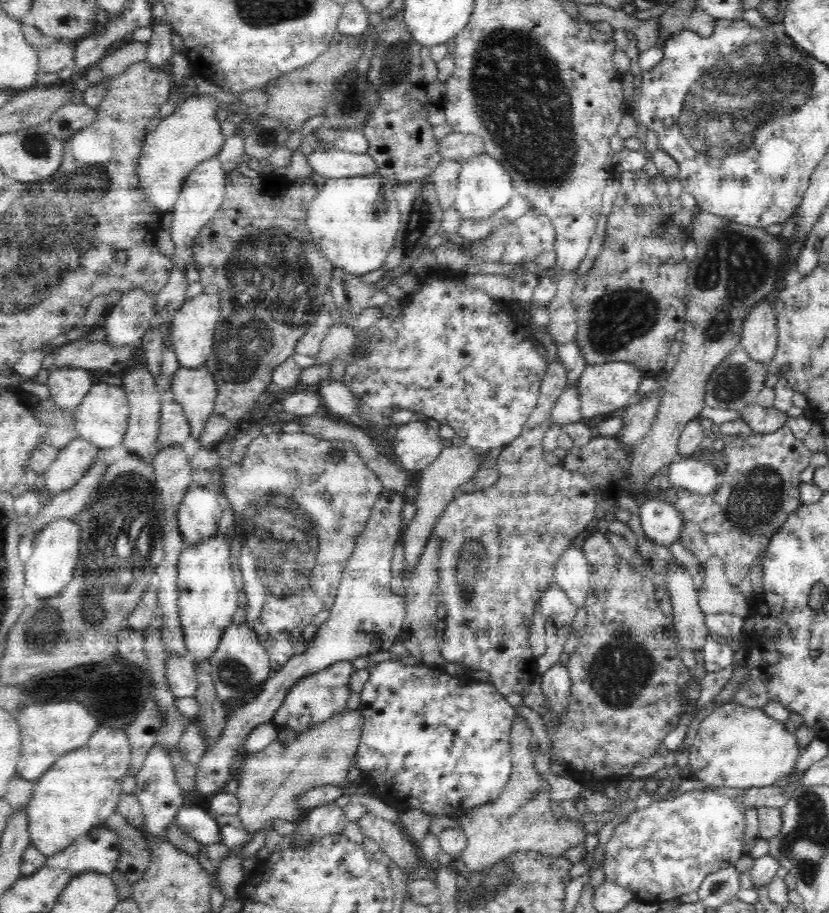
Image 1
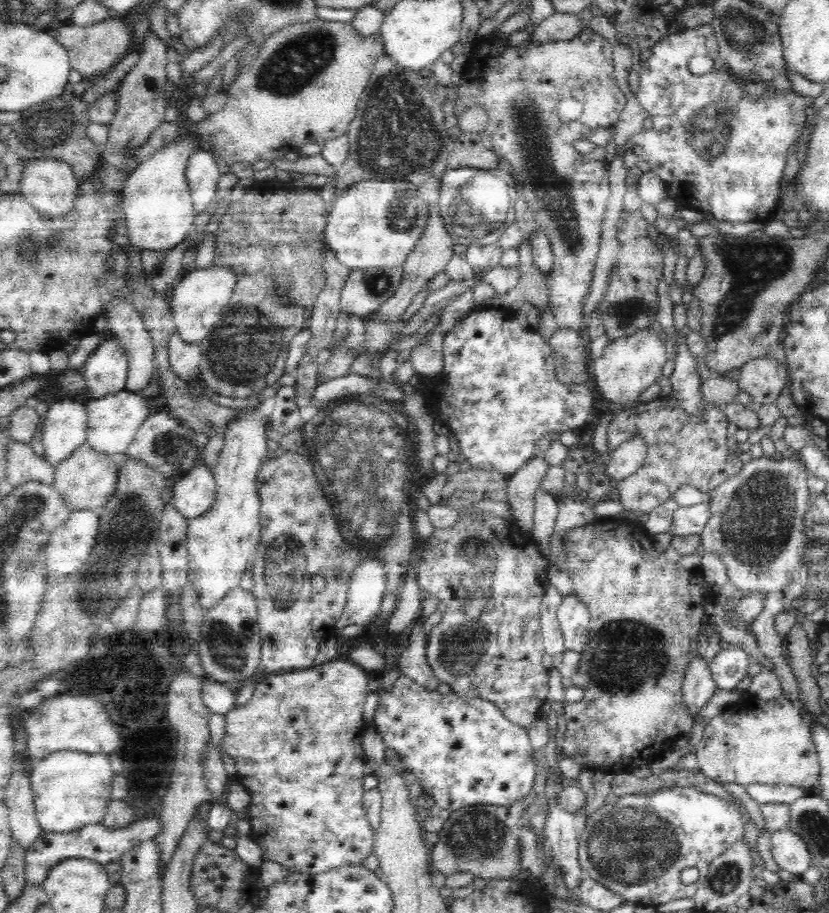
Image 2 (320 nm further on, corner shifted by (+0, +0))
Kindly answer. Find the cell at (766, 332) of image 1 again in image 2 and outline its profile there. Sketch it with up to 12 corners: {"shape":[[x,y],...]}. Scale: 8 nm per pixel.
{"shape":[[768,356],[740,368],[740,389],[761,406],[786,386],[786,365]]}

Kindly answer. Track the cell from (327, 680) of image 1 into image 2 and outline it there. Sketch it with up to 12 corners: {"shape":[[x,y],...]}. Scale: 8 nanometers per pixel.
{"shape":[[368,672],[270,674],[224,714],[264,861],[362,866]]}

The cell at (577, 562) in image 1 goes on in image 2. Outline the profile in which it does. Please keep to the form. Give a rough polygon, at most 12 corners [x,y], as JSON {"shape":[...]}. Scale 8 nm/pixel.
{"shape":[[575,594],[557,609],[567,650],[582,653],[590,611]]}

